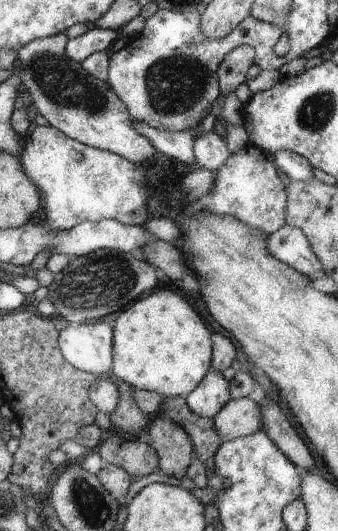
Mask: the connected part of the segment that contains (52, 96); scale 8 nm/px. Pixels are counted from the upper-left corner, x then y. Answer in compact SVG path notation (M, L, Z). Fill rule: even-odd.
M58 34L58 36L50 36L50 38L32 40L30 44L24 44L18 50L16 58L18 58L20 66L16 68L16 76L22 80L22 90L26 90L30 94L32 104L48 120L48 124L58 128L68 138L74 138L74 140L90 146L90 148L116 152L118 156L130 160L132 164L144 164L146 160L150 160L154 156L156 148L150 144L150 140L146 140L142 134L138 134L138 130L134 130L132 116L126 112L118 94L108 84L104 84L98 78L86 74L86 70L82 70L78 62L68 60L68 54L66 54L66 44L68 42L70 40L66 38L66 34Z

